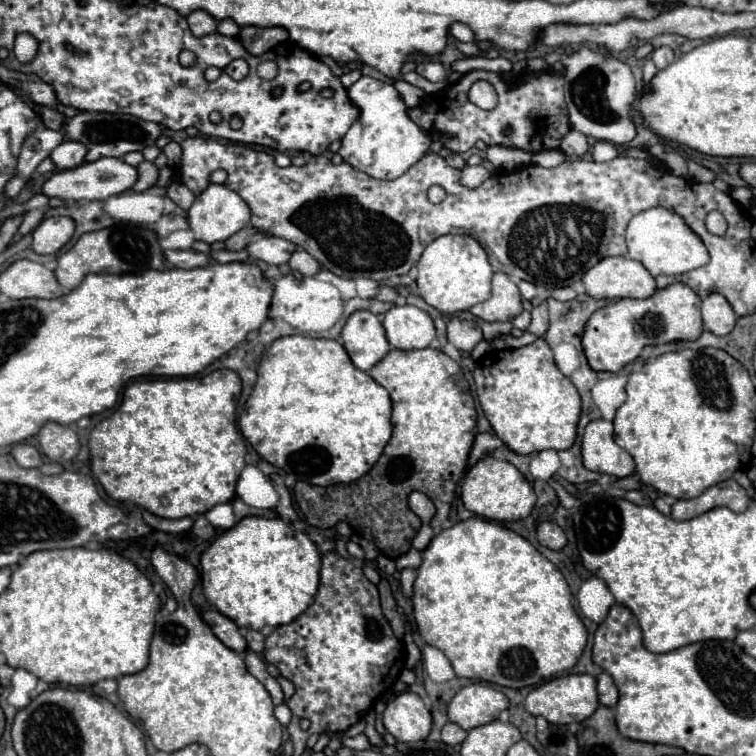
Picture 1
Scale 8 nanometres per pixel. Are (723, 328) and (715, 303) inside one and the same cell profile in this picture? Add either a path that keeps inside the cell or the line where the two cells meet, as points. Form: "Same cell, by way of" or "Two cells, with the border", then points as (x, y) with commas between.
Same cell, by way of (712, 318)

